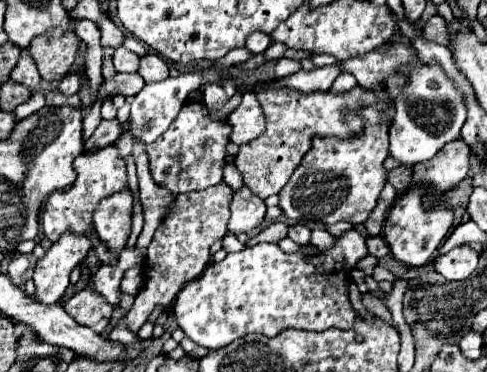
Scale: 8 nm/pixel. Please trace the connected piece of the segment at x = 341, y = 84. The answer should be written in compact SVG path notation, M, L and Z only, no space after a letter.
M340 73L340 77L334 81L334 85L330 87L330 91L334 93L342 93L342 91L348 91L356 85L356 77L352 73Z

